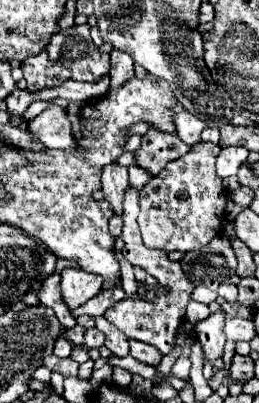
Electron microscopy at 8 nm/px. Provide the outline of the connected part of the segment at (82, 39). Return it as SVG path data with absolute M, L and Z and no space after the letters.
M75 26L67 32L53 34L45 48L49 58L63 62L77 82L99 82L109 74L109 54L103 54L91 40L89 26Z

